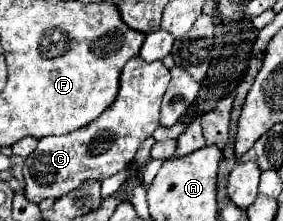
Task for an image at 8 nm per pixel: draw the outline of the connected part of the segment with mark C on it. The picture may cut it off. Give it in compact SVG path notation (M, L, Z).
M142 57L130 59L120 75L120 93L116 101L92 121L88 127L60 137L42 137L34 153L26 157L24 181L26 197L40 203L48 197L58 199L76 189L86 179L106 179L120 169L126 169L134 159L138 147L160 125L160 103L170 83L170 71L162 61L144 61Z

